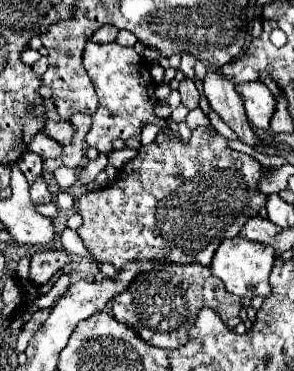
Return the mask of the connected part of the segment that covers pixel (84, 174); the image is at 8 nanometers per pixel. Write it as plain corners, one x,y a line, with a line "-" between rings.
99,154
97,160
89,160
89,162
79,170
79,182
81,182
81,184
93,182
95,176
97,176
101,170
105,170
107,162
109,162
109,160
107,160
105,154

